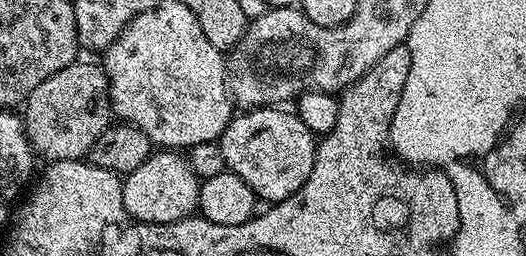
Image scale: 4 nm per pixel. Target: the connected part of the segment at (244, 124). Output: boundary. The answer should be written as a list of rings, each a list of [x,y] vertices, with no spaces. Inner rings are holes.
[[[273,105],[233,114],[218,142],[225,168],[242,177],[257,200],[274,204],[302,189],[306,177],[310,177],[314,169],[318,139],[295,110]]]

